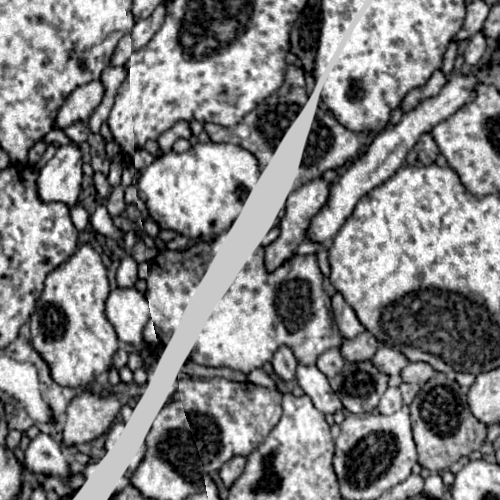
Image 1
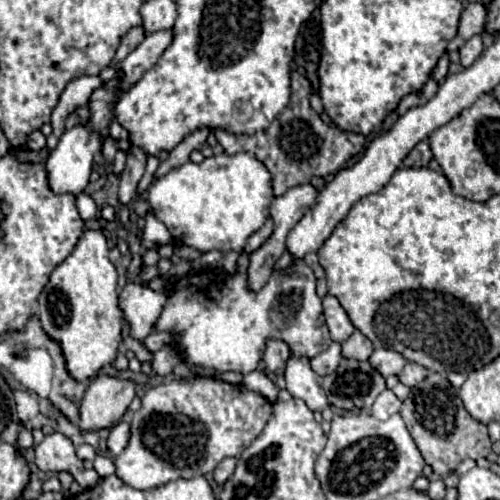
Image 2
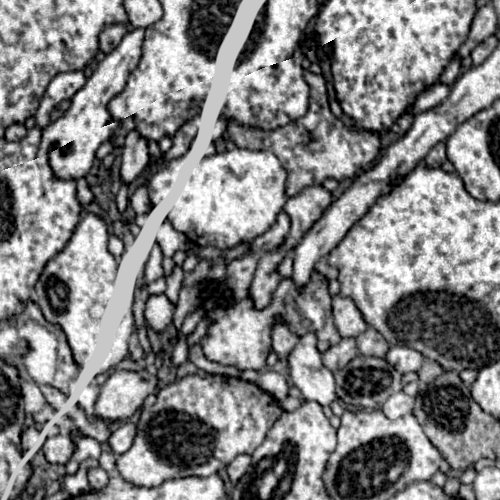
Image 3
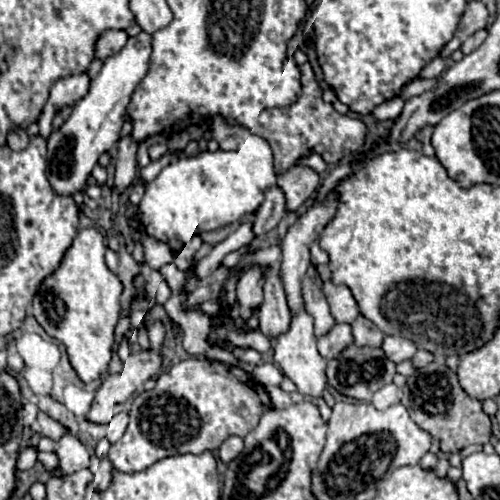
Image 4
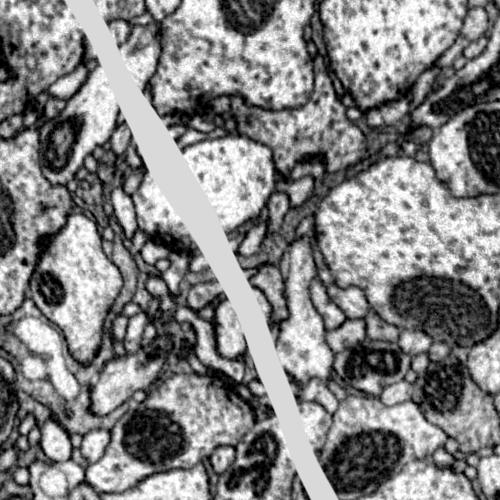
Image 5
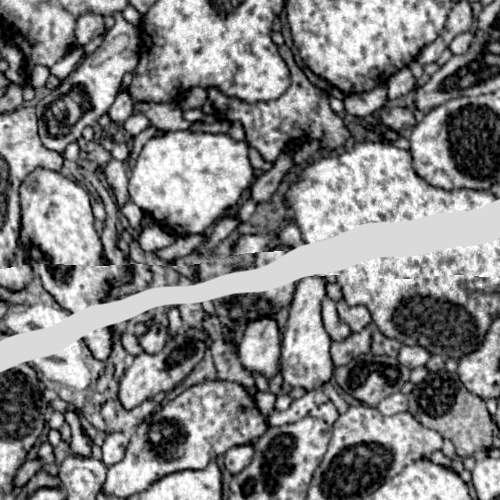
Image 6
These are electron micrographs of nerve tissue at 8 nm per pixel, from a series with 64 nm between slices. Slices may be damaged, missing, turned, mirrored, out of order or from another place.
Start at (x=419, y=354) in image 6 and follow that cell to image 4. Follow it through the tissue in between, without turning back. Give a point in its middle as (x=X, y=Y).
(x=399, y=349)

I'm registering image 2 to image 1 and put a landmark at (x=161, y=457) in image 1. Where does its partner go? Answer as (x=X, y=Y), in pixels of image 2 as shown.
(x=152, y=443)

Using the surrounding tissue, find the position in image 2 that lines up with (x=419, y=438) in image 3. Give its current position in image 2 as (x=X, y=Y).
(x=406, y=437)

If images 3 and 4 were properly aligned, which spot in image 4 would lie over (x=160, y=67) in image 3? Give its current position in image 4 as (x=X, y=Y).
(x=169, y=75)

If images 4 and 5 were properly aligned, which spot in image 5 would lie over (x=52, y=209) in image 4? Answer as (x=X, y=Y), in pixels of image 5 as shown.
(x=44, y=201)

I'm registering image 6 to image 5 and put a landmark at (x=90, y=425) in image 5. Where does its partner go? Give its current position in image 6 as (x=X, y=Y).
(x=113, y=429)

